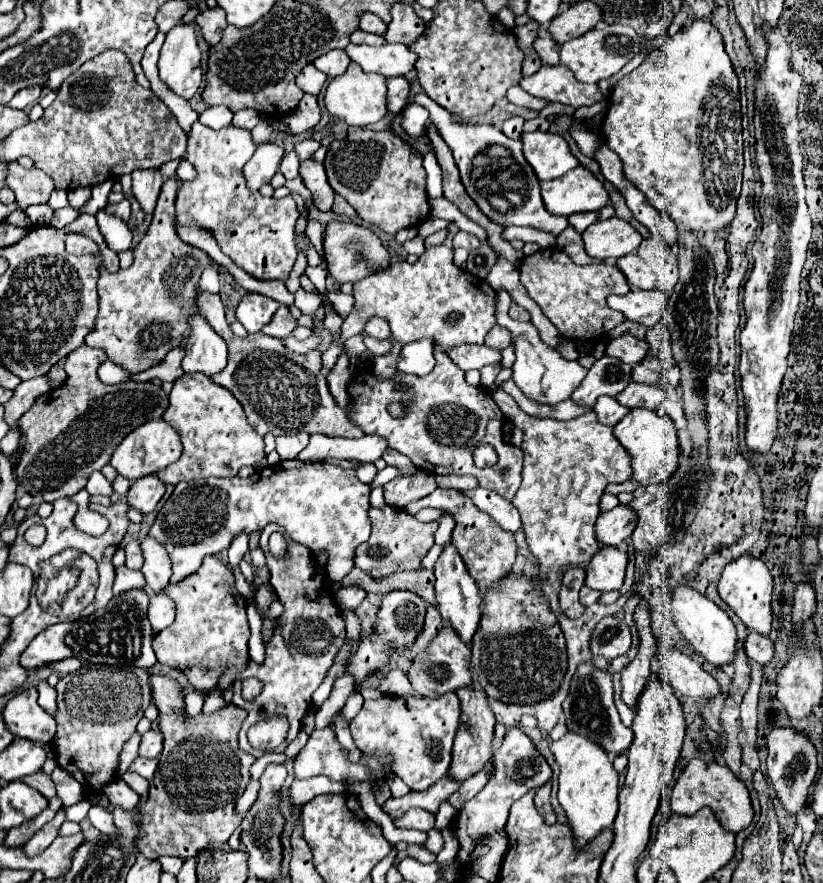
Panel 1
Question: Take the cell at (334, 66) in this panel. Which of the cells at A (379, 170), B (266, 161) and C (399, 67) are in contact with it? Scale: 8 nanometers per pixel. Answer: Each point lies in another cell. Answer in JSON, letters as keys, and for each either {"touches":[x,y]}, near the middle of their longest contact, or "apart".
{"A":"apart","B":"apart","C":{"touches":[347,54]}}

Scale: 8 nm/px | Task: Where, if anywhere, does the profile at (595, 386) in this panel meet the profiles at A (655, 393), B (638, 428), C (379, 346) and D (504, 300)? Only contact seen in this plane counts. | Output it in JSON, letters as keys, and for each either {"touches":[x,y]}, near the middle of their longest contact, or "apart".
{"A":{"touches":[623,388]},"B":"apart","C":"apart","D":{"touches":[579,384]}}

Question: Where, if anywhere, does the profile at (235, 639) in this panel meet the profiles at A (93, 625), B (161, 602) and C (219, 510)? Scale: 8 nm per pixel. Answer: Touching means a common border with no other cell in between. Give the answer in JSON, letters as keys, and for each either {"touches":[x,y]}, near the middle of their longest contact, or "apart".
{"A":{"touches":[153,648]},"B":{"touches":[174,612]},"C":{"touches":[195,572]}}

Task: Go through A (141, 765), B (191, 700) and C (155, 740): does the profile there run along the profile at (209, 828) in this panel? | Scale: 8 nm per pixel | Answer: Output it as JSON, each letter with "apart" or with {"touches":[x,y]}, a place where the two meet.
{"A":{"touches":[155,770]},"B":{"touches":[184,712]},"C":{"touches":[162,743]}}

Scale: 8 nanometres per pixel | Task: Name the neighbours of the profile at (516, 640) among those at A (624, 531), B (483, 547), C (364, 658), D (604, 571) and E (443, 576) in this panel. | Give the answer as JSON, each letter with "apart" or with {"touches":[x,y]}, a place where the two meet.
{"A":"apart","B":{"touches":[496,583]},"C":"apart","D":"apart","E":{"touches":[479,623]}}

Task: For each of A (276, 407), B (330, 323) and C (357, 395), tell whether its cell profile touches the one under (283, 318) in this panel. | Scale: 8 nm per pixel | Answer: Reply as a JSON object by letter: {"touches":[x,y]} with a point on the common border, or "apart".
{"A":{"touches":[270,335]},"B":"apart","C":"apart"}

